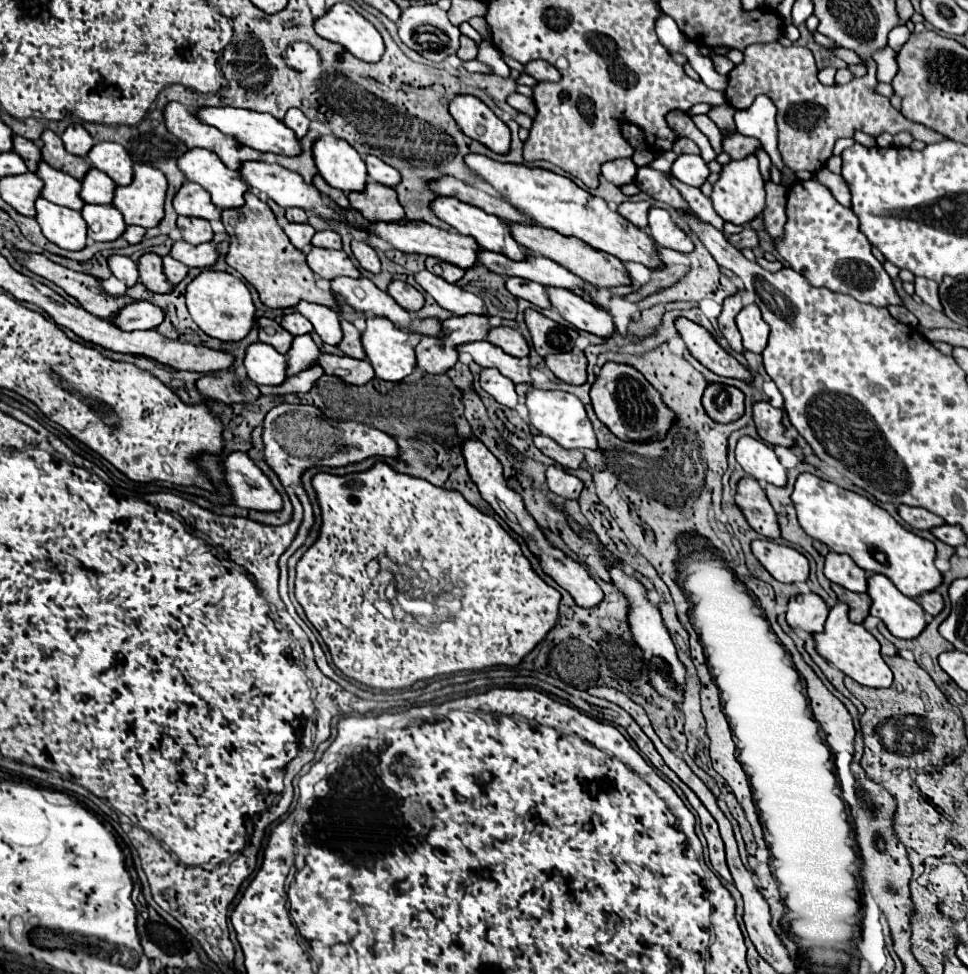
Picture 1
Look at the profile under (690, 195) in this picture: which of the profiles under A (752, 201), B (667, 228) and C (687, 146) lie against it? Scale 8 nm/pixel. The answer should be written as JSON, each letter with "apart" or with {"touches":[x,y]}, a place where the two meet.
{"A":{"touches":[715,210]},"B":"apart","C":"apart"}

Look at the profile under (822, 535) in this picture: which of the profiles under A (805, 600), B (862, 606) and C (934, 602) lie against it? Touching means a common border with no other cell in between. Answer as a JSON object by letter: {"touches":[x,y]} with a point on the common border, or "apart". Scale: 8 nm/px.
{"A":"apart","B":"apart","C":{"touches":[925,592]}}

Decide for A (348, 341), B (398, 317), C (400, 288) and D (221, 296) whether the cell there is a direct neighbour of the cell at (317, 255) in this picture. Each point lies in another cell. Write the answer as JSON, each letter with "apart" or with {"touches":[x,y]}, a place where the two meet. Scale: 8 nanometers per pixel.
{"A":"apart","B":{"touches":[346,276]},"C":"apart","D":"apart"}

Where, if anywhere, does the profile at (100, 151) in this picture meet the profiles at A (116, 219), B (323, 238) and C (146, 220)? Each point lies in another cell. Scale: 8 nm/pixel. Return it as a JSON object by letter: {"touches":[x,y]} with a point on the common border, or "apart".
{"A":"apart","B":"apart","C":{"touches":[132,177]}}

